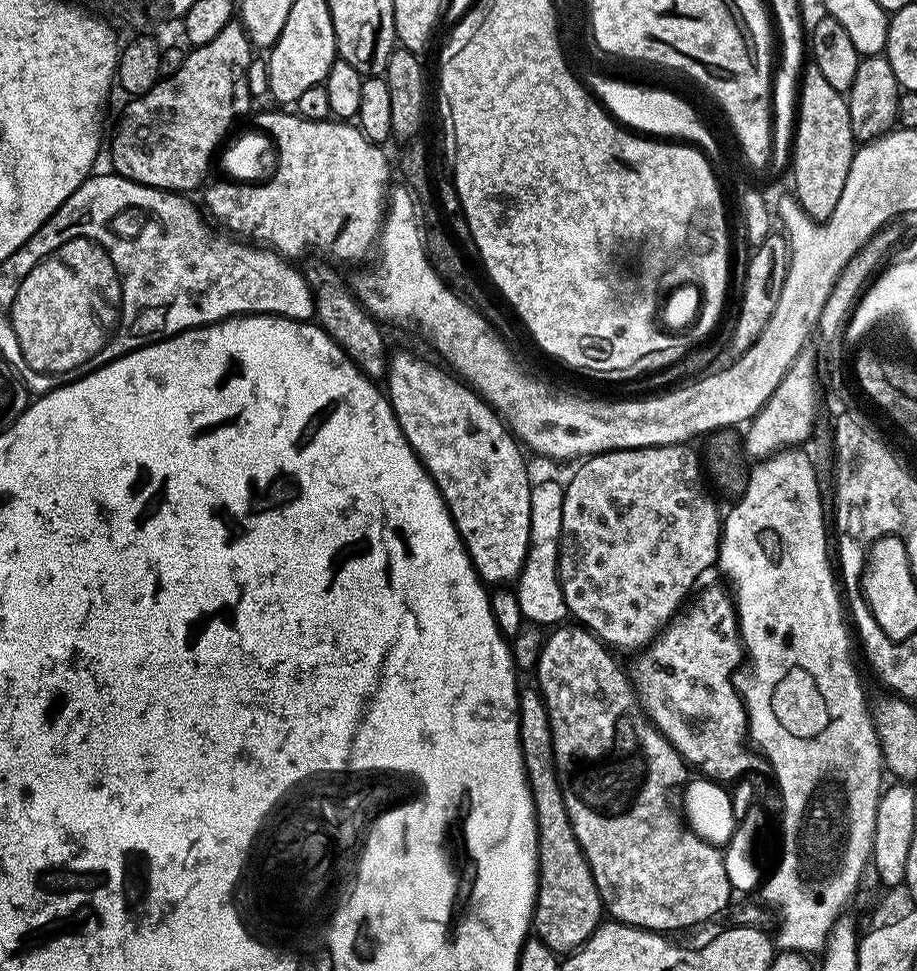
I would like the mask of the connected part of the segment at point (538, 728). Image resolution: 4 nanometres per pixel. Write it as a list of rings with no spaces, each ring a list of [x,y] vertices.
[[[535,687],[528,688],[519,693],[520,698],[520,749],[524,755],[524,773],[528,775],[528,785],[532,791],[532,801],[534,802],[534,810],[536,811],[536,829],[538,830],[538,838],[540,839],[540,874],[536,886],[536,909],[532,911],[532,928],[535,935],[542,942],[546,942],[546,946],[550,946],[553,952],[557,954],[571,954],[581,948],[589,938],[594,934],[594,930],[599,928],[602,923],[602,917],[605,915],[604,903],[600,901],[598,894],[598,886],[594,882],[594,874],[590,870],[590,866],[586,862],[584,852],[580,849],[578,838],[574,834],[574,826],[570,826],[570,818],[566,814],[566,802],[562,798],[562,790],[558,782],[558,774],[556,773],[556,763],[552,757],[552,731],[550,730],[550,722],[548,721],[548,711],[544,705],[544,698],[540,695]]]

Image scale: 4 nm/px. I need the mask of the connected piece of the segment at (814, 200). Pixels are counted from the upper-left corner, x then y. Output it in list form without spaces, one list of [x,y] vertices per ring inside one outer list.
[[[809,63],[800,86],[796,139],[792,145],[790,165],[790,177],[796,187],[794,195],[807,216],[818,214],[820,220],[825,220],[834,214],[834,206],[838,206],[838,198],[842,198],[842,186],[846,186],[846,174],[850,174],[850,162],[857,147],[845,93],[834,90],[834,86],[822,78],[822,70]]]

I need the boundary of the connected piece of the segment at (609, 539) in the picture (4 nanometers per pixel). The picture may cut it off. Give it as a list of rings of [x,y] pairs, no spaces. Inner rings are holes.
[[[683,443],[667,444],[657,448],[623,448],[617,452],[600,452],[597,456],[587,457],[579,465],[581,468],[573,474],[572,481],[567,481],[562,502],[560,557],[557,560],[561,590],[571,619],[576,619],[573,621],[579,622],[588,631],[593,632],[609,649],[621,648],[624,652],[632,652],[631,654],[647,649],[648,645],[668,627],[673,617],[681,611],[682,605],[689,599],[688,591],[693,590],[698,574],[706,567],[717,563],[722,512],[716,509],[715,502],[708,497],[708,492],[704,489],[706,480],[702,475],[701,457],[697,453],[695,456],[688,448],[691,447]]]

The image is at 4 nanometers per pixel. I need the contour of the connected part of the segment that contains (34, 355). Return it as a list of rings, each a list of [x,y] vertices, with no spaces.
[[[74,238],[58,246],[56,252],[34,266],[34,270],[30,270],[30,274],[26,274],[26,278],[22,278],[16,286],[12,325],[23,367],[57,378],[64,378],[67,372],[79,373],[84,363],[94,359],[116,335],[121,303],[120,275],[110,254],[98,241]]]

